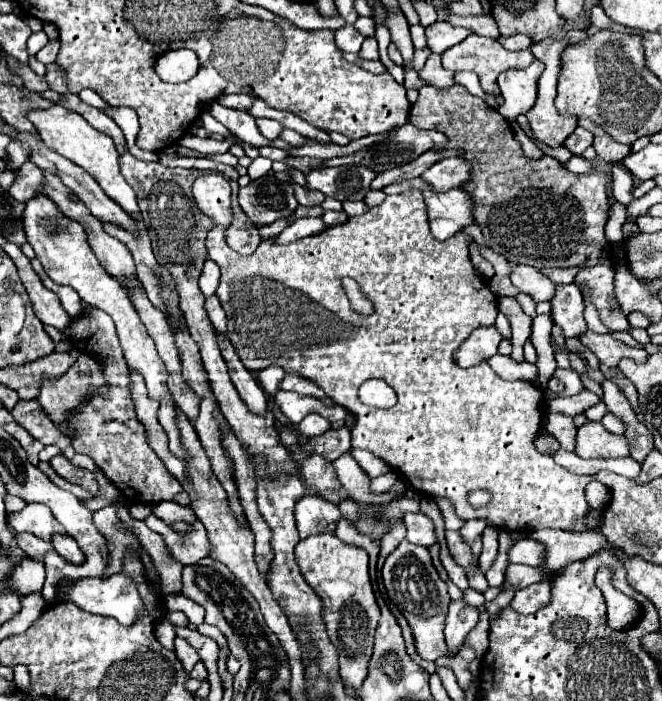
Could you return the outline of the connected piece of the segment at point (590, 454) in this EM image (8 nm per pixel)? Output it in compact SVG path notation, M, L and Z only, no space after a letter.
M586 422L579 427L579 447L575 452L584 459L626 458L628 442L624 436L606 432L600 422Z

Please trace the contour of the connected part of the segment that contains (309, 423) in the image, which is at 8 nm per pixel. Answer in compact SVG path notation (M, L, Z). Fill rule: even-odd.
M308 414L300 424L296 424L298 434L302 436L320 436L330 428L330 422L326 418L322 418L320 414Z

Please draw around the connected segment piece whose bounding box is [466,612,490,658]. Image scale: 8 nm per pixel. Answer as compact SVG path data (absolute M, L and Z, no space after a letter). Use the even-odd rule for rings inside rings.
M484 612L480 616L480 622L476 624L476 628L466 638L466 644L470 644L476 650L478 658L482 658L488 650L488 626L490 626L490 618L488 618L488 612Z

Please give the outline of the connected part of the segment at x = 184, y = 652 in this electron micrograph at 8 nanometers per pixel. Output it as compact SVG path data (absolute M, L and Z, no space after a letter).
M176 638L174 640L174 650L176 650L176 656L182 660L182 664L184 664L184 668L190 672L192 668L194 668L194 664L200 660L200 656L198 656L198 652L186 642L186 640L182 640L182 638Z

